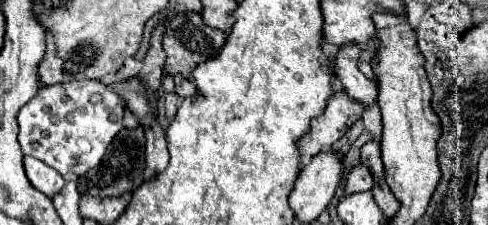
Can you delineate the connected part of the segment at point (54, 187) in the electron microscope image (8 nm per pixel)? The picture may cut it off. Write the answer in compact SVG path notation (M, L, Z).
M24 156L24 168L30 184L42 194L46 194L48 198L52 198L64 188L64 178L56 174L56 170L44 166L44 162L36 162L36 158Z

